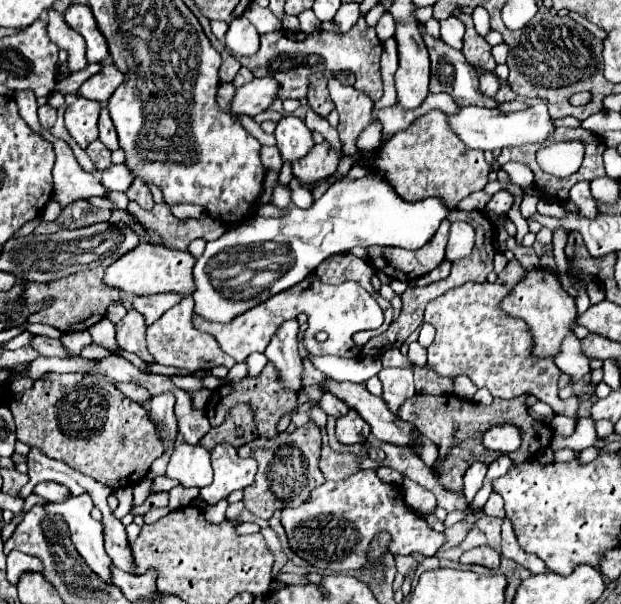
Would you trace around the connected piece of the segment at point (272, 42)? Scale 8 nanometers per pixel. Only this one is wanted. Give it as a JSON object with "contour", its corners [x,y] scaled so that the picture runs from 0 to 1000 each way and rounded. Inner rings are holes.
{"contour":[[[576,30],[576,36],[557,53],[554,60],[544,60],[538,53],[509,50],[502,56],[490,53],[464,53],[464,50],[441,50],[419,60],[419,83],[409,93],[380,93],[380,99],[396,109],[412,129],[438,126],[448,132],[448,162],[490,162],[496,152],[496,126],[512,116],[544,119],[560,116],[573,123],[573,149],[593,156],[602,169],[615,162],[615,129],[612,129],[612,89],[615,89],[615,70],[605,63],[602,46],[593,46],[586,30]]]}

